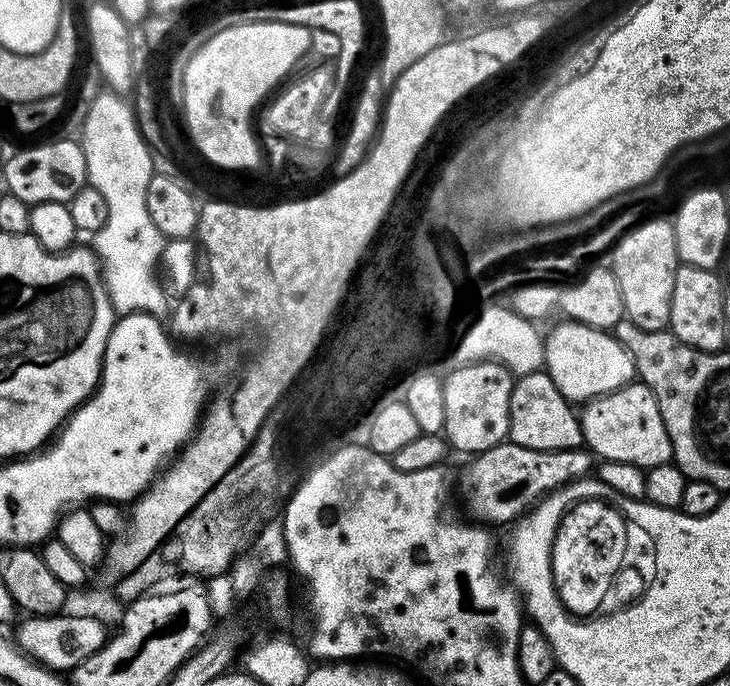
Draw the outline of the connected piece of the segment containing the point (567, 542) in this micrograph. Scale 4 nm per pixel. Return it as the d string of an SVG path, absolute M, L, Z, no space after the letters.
M582 500L572 505L571 510L560 520L555 540L552 543L552 584L565 608L576 616L583 612L589 612L594 607L603 607L614 578L621 566L623 568L627 559L626 538L630 528L623 513L612 506L605 500Z

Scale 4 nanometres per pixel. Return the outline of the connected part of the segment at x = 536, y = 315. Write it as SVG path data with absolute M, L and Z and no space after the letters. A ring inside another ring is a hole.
M596 268L581 284L568 288L563 292L556 284L536 284L529 282L524 287L515 289L516 297L510 301L511 307L521 316L527 316L533 322L540 322L543 316L556 312L560 303L564 300L564 316L570 320L578 320L581 324L588 324L591 328L601 330L615 329L621 323L624 311L624 297L620 290L620 284L611 271L604 268Z

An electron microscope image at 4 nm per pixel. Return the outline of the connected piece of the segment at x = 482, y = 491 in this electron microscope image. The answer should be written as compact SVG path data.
M511 442L477 452L469 460L472 461L465 466L460 476L460 488L464 491L464 500L469 510L477 516L473 517L489 525L515 521L555 488L569 484L572 480L585 479L594 463L592 453L583 447L547 452L530 450Z

